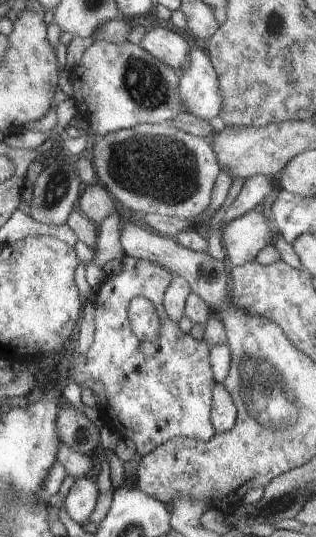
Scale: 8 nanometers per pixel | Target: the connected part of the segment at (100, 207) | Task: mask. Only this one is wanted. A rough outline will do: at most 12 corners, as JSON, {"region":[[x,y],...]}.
{"region":[[99,184],[84,187],[76,207],[96,225],[120,208]]}

